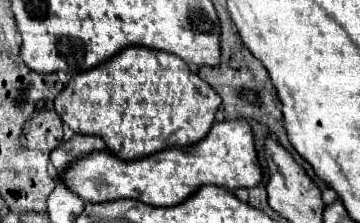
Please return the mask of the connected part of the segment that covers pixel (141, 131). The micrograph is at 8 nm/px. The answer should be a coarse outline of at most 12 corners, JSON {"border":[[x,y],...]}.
{"border":[[128,46],[54,100],[72,132],[136,160],[202,140],[220,96]]}

